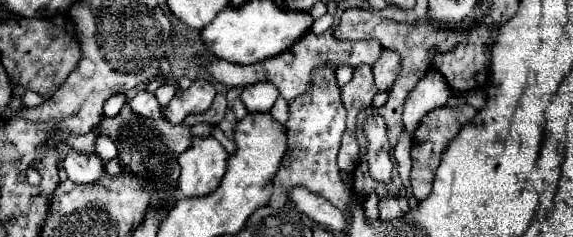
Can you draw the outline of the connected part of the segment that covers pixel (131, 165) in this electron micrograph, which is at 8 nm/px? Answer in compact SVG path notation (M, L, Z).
M129 100L121 108L119 116L115 116L115 118L103 118L99 122L99 132L105 134L105 136L109 136L115 142L115 146L119 150L119 160L121 160L123 170L137 172L137 174L149 170L151 174L159 176L161 184L167 178L167 160L169 160L169 156L181 154L193 142L191 128L185 122L181 122L181 124L169 124L167 120L153 122L153 120L141 118L139 114L131 112Z

